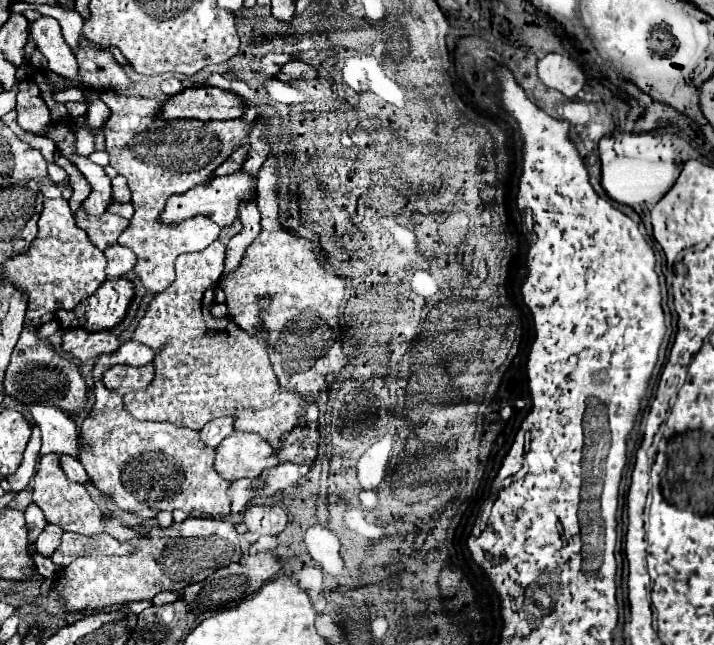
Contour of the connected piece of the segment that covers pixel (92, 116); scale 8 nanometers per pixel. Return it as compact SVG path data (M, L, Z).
M92 90L84 92L84 102L88 104L88 114L86 114L86 126L88 128L102 128L104 122L108 120L108 106L100 100L100 94L92 94Z

